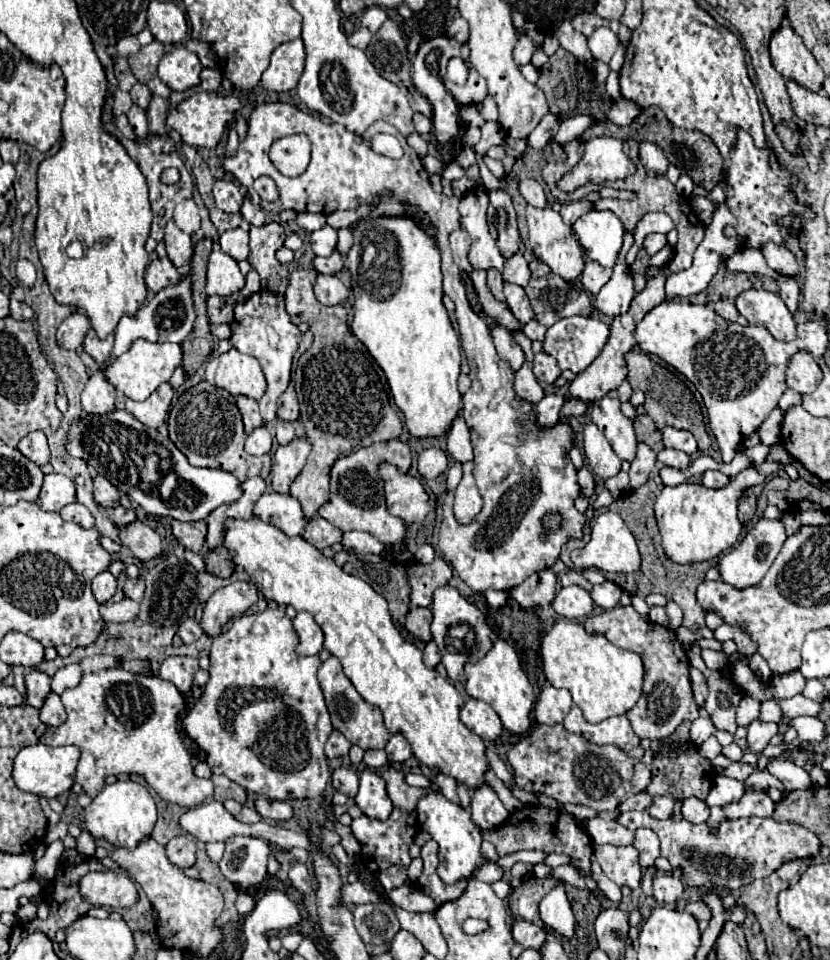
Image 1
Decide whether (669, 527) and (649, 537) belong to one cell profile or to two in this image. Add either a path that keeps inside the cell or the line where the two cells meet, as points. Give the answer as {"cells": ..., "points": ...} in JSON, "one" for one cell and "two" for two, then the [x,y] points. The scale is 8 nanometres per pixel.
{"cells":"two","points":[[665,486],[654,503],[654,513],[666,557],[670,561],[682,565],[719,558]]}

